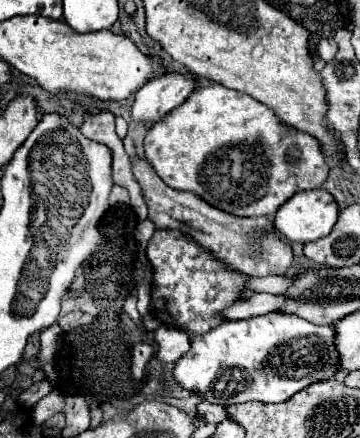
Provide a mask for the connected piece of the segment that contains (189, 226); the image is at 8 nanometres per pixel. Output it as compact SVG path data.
M133 160L133 174L143 188L143 198L149 206L149 220L153 220L157 228L183 230L185 234L193 236L199 246L211 250L219 260L247 276L283 276L291 268L291 246L275 236L275 228L269 218L231 216L219 208L213 208L191 192L177 192L169 188L145 160Z

